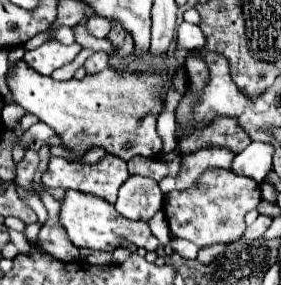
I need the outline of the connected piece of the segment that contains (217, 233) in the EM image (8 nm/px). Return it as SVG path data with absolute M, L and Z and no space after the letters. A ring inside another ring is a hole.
M209 169L209 171L205 171L197 179L197 185L191 185L185 191L171 191L165 197L163 211L167 215L169 229L177 237L189 239L199 249L203 249L203 247L211 247L211 245L217 245L217 243L233 243L233 241L239 241L243 237L243 233L245 233L245 221L243 221L245 213L251 211L251 209L257 209L259 203L261 203L261 189L259 189L259 185L253 179L249 179L249 177L237 177L229 169Z

